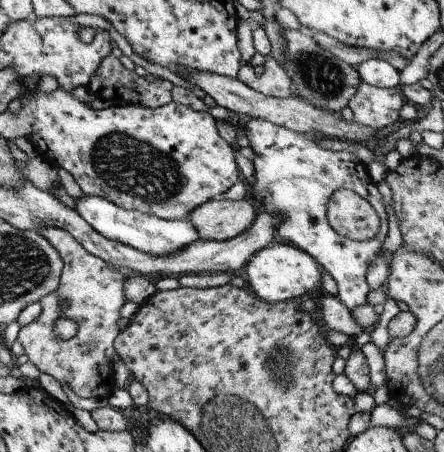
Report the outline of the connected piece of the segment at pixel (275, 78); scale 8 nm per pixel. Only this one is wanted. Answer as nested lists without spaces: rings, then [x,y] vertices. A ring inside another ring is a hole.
[[[270,54],[266,55],[263,67],[264,72],[260,76],[256,76],[254,67],[243,63],[237,79],[267,97],[288,98],[294,94],[291,76],[278,60]]]

